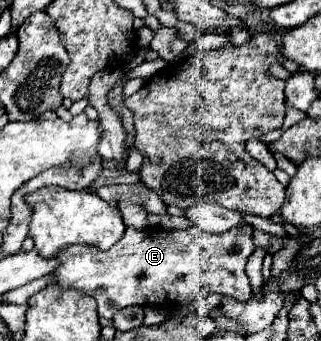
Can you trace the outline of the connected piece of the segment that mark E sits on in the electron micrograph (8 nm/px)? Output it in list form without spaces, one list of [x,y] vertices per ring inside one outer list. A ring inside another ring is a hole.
[[[148,227],[144,231],[132,231],[126,229],[124,235],[108,249],[108,251],[96,251],[96,247],[64,247],[60,249],[54,259],[58,259],[58,267],[50,273],[54,277],[54,285],[60,285],[62,289],[78,289],[90,297],[94,297],[97,303],[99,317],[112,319],[116,311],[130,307],[130,305],[188,305],[198,299],[204,299],[210,293],[228,295],[234,299],[252,295],[252,287],[248,283],[246,275],[246,259],[254,251],[252,243],[252,227],[236,227],[236,231],[226,231],[220,235],[200,231],[198,227],[188,227],[184,231],[168,231],[168,229],[156,229]]]

